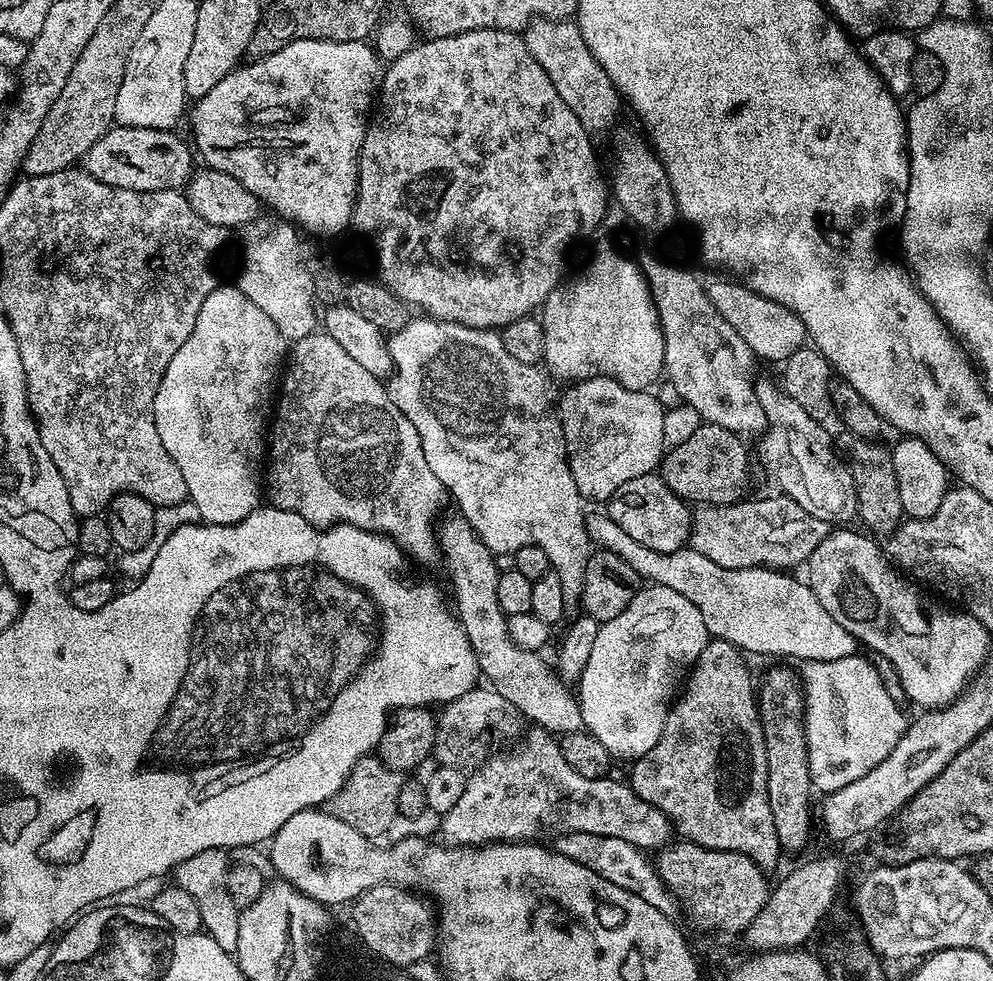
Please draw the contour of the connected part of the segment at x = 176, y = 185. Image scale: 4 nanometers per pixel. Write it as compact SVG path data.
M114 126L106 134L102 134L102 138L98 138L98 142L90 146L90 150L86 150L82 161L83 171L98 178L98 182L106 182L106 186L118 186L122 190L170 192L183 189L192 178L194 152L176 134L172 130Z

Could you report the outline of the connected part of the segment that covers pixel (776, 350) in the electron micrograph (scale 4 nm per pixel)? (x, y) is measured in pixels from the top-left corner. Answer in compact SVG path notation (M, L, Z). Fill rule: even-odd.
M736 280L707 285L708 296L720 314L740 334L754 356L776 364L796 353L807 341L805 324L789 308L774 303Z

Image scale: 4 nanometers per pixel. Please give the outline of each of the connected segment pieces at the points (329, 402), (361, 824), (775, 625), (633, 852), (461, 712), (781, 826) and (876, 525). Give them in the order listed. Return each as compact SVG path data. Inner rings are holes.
M323 330L311 332L291 345L282 372L278 407L270 424L266 496L272 499L269 500L271 507L302 514L315 528L330 528L333 524L358 526L389 536L417 565L432 564L435 560L437 563L436 523L444 496L446 500L446 489L434 470L430 470L426 454L422 454L418 430L414 430L410 418L394 406L387 387L372 376L370 370L354 362Z
M379 755L363 756L354 770L350 770L342 790L338 790L338 794L334 794L328 801L326 811L341 822L346 822L346 826L354 826L358 834L373 838L382 834L386 826L390 825L390 820L396 816L399 810L398 794L404 782L405 777L386 767Z
M603 511L596 512L587 517L588 538L592 541L597 549L604 549L613 552L622 557L633 567L641 581L648 584L661 584L662 586L670 586L670 590L678 590L678 594L682 594L686 598L690 598L690 602L694 602L694 606L698 606L698 614L702 614L702 622L706 622L706 630L709 637L717 640L725 640L730 642L736 648L743 650L745 653L757 652L760 656L789 656L792 660L800 660L799 662L834 662L838 658L850 658L857 655L858 642L854 638L854 634L850 634L850 630L838 626L838 622L834 622L834 618L830 618L830 610L826 610L826 606L822 606L822 602L818 602L818 598L814 594L814 590L803 579L795 580L792 574L785 574L780 570L771 568L727 568L726 566L718 566L718 562L710 562L710 558L706 558L706 554L698 554L698 550L694 550L690 546L680 548L677 552L659 552L658 550L650 550L650 546L642 546L642 542L634 542L634 538L630 538L630 534L626 534L626 530L622 530L622 526L618 526L618 522L614 522L612 517Z
M585 832L560 834L555 837L555 840L555 851L586 866L586 870L594 870L594 874L602 874L606 882L614 882L614 886L622 886L622 890L630 890L630 894L638 894L638 898L650 902L650 906L654 906L654 910L662 910L662 914L673 918L681 915L680 903L674 898L666 882L662 882L653 861L649 857L648 860L644 857L647 856L645 849L625 842L623 838L610 838L602 834L586 834Z
M477 686L466 694L462 694L462 698L454 698L449 704L443 705L442 711L436 718L436 745L432 747L432 756L437 765L456 768L458 771L468 774L473 768L479 768L480 765L486 763L497 746L511 745L513 742L519 741L525 732L526 721L514 705L506 702L506 698L502 698L502 694L498 694L491 686Z
M772 668L758 684L760 721L764 731L764 745L768 755L768 797L770 814L774 814L774 830L778 830L778 842L785 853L796 856L808 844L812 836L814 810L808 806L808 795L813 795L812 775L808 765L808 743L804 733L804 685L801 677L788 668Z
M852 438L849 441L844 452L842 448L842 456L854 478L854 490L858 494L856 511L859 523L864 523L863 527L873 537L887 538L905 519L902 498L898 494L898 474L894 474L891 451L884 444L876 444L872 440Z

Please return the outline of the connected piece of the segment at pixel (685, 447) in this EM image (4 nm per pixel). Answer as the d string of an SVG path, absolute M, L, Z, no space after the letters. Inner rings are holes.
M701 423L698 430L694 430L691 438L686 438L686 442L673 444L665 451L663 460L658 467L658 474L674 490L676 496L689 502L699 502L701 505L709 504L734 504L745 499L748 488L748 450L744 446L743 439L737 433L722 426Z

